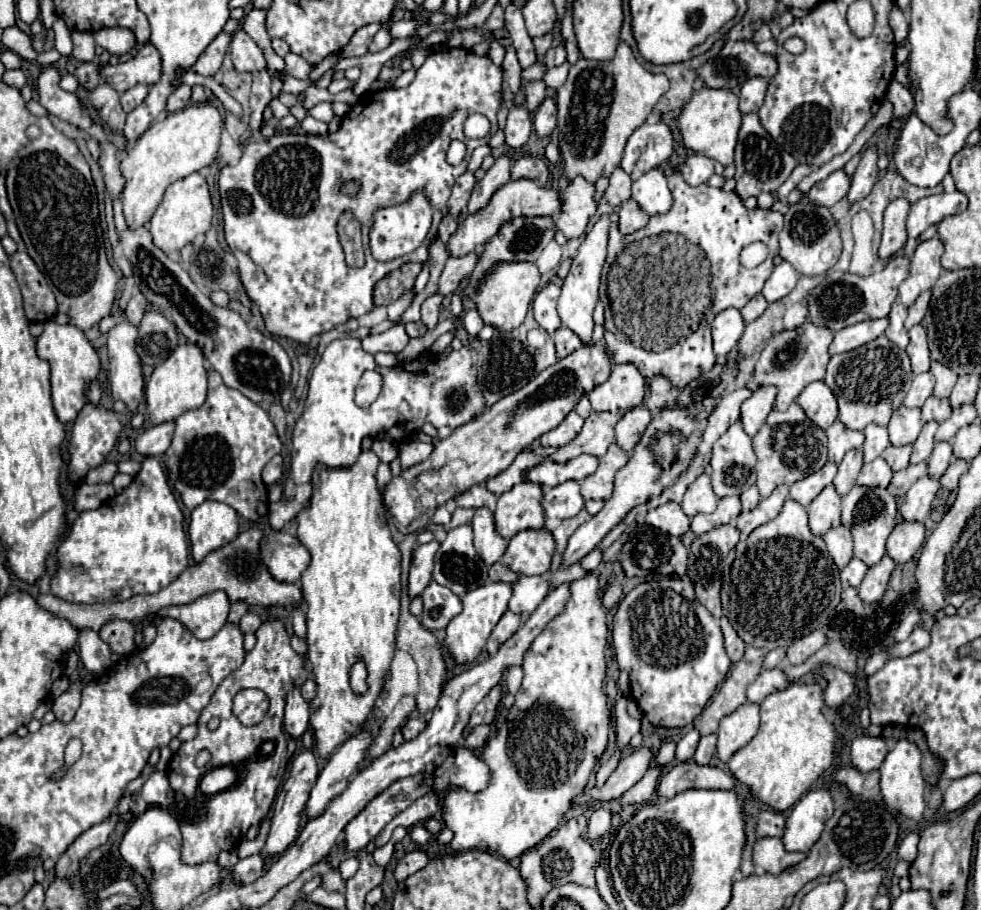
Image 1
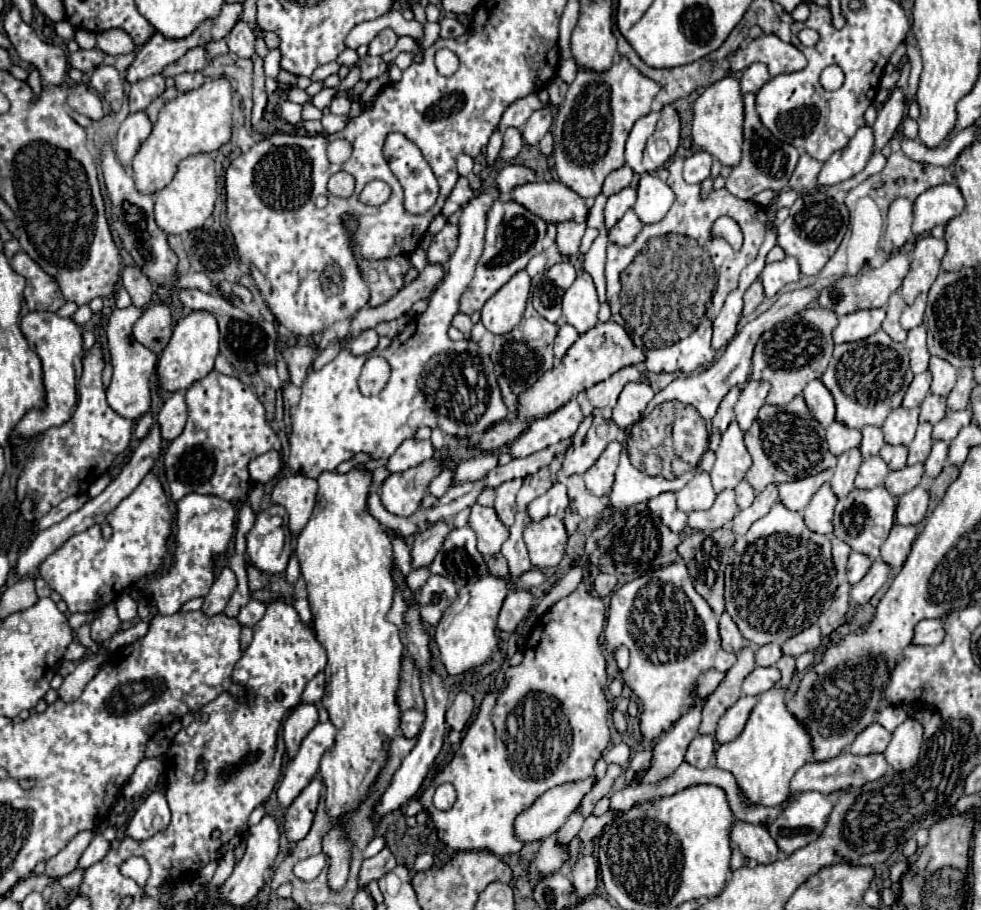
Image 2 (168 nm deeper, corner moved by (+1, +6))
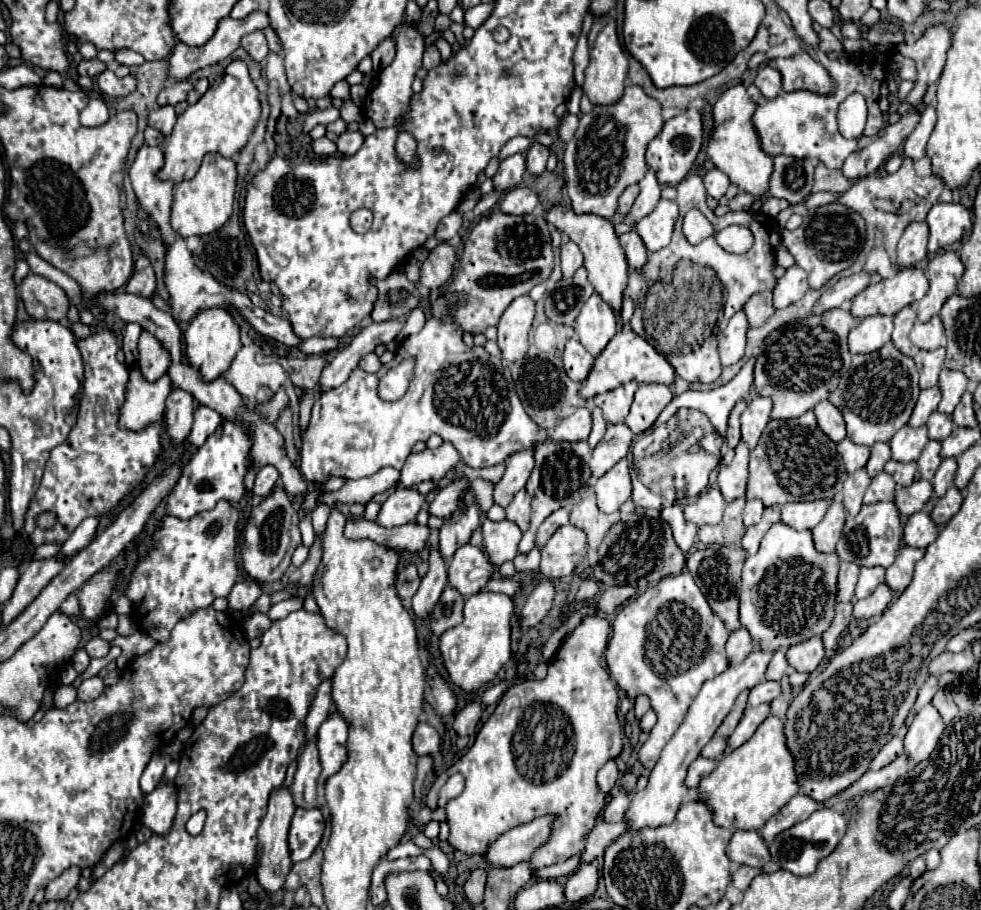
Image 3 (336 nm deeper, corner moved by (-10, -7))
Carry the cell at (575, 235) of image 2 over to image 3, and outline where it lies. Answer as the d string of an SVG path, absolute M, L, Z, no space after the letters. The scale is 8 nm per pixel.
M565 242L561 246L561 270L563 270L563 278L569 280L569 276L573 276L581 266L583 266L581 250L577 248L577 244Z

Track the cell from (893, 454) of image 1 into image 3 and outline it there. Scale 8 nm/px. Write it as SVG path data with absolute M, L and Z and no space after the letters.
M889 460L885 464L885 472L893 476L893 480L899 484L899 486L909 486L913 482L913 476L917 472L917 464L915 462L897 462L897 460Z

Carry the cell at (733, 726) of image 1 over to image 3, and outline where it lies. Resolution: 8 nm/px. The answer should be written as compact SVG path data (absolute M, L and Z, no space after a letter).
M761 704L761 706L755 706L755 708L753 706L747 706L741 722L737 724L737 728L733 730L733 734L729 736L729 748L735 750L741 744L745 744L755 734L755 730L759 728L759 724L767 716L769 716L769 704Z

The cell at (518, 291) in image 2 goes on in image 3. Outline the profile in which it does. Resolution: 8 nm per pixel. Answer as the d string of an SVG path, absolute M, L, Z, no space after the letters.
M519 296L509 304L497 324L497 344L509 364L521 360L521 356L529 350L529 328L533 324L533 314L535 302L529 296Z

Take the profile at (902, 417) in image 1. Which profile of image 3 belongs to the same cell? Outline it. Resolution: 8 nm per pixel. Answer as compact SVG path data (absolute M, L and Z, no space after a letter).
M903 426L889 442L891 446L891 458L899 462L913 462L921 456L921 450L929 442L927 438L927 426L911 428Z

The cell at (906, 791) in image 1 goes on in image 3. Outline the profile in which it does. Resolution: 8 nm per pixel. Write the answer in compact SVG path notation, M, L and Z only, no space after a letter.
M927 704L921 708L915 718L909 722L909 730L905 736L905 752L913 764L927 760L935 750L941 734L945 730L945 722L941 720L937 708Z

